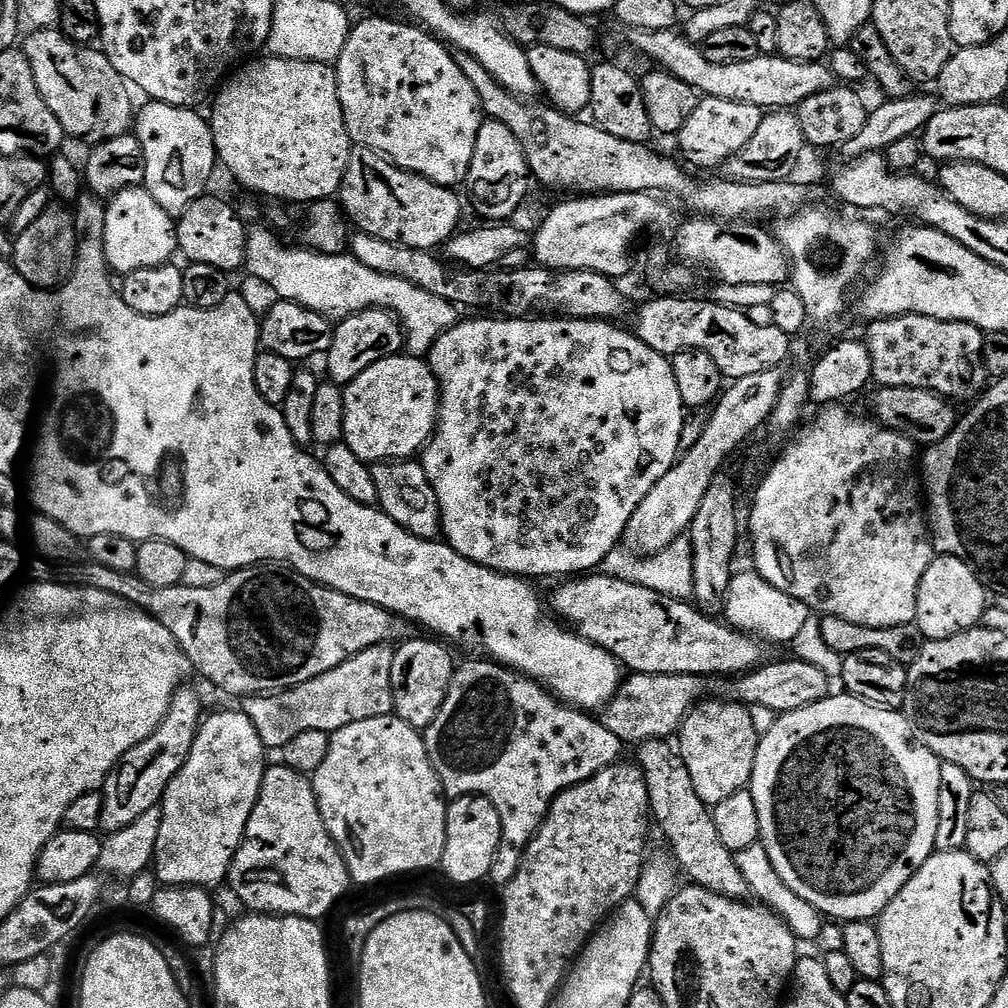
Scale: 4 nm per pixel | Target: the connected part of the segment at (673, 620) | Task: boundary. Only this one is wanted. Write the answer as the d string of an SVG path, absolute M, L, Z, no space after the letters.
M588 574L583 578L564 582L556 592L556 604L564 611L575 631L593 640L600 648L615 656L621 665L632 667L636 674L653 676L654 674L690 674L707 677L708 672L728 672L724 674L747 674L769 659L768 652L759 644L755 635L746 631L737 631L727 623L716 621L699 607L674 597L664 596L646 586L620 581L616 577L603 574Z

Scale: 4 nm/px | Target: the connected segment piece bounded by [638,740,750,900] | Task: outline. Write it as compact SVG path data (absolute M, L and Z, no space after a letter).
M648 740L639 745L638 763L648 782L648 796L652 800L651 811L660 819L670 843L676 847L674 859L686 873L693 885L716 892L731 900L744 900L749 895L750 887L742 870L736 865L736 857L720 841L718 826L714 822L709 805L698 798L690 770L684 757L675 747L671 748L668 740Z

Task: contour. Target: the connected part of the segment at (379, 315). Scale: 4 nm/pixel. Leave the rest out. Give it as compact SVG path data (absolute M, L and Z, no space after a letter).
M371 308L368 312L359 312L335 325L336 334L330 350L326 354L331 383L347 386L362 370L370 370L374 362L382 358L401 355L406 348L406 329L399 317L383 308Z

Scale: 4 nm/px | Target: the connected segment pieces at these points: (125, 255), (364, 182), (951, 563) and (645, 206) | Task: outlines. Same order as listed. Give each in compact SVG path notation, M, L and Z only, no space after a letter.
M143 186L127 188L107 201L105 250L108 267L113 273L127 274L153 268L169 263L177 255L172 244L168 244L176 228L168 228L168 220L164 220L168 212L162 210L162 206L156 208L158 202L152 204L154 200L148 200L148 195L144 196L147 191Z
M356 146L353 147L344 180L340 183L338 203L344 209L345 217L359 231L368 236L386 238L386 242L398 242L402 246L410 246L411 248L436 250L439 249L439 244L440 247L447 245L448 241L457 235L458 229L461 227L461 225L459 226L460 200L455 196L456 194L453 189L430 182L425 176L416 176L412 172L407 172L405 168L393 164L391 160L387 160L379 152Z
M940 554L933 559L920 583L914 621L922 630L925 641L956 636L959 632L977 627L985 619L990 607L990 596L988 600L988 592L975 571L977 569L969 561L958 556Z
M646 192L592 194L556 207L534 236L537 265L551 270L590 271L607 278L626 275L634 268L632 240L670 216L659 195Z

